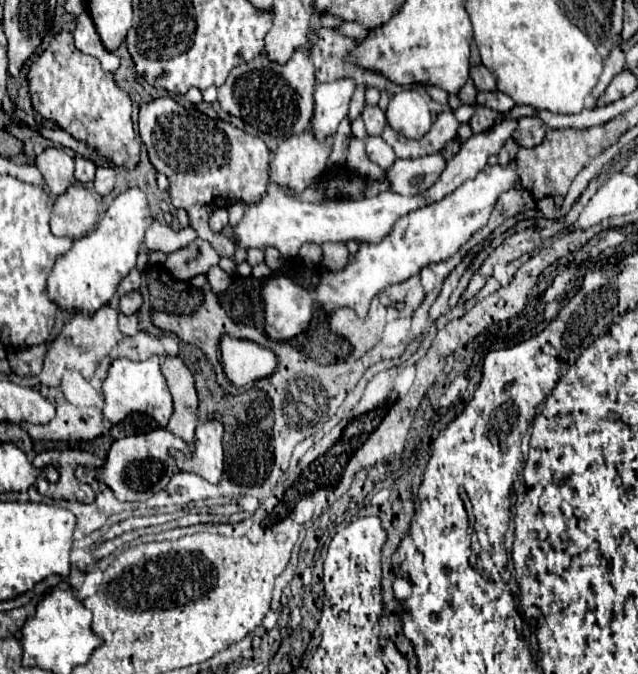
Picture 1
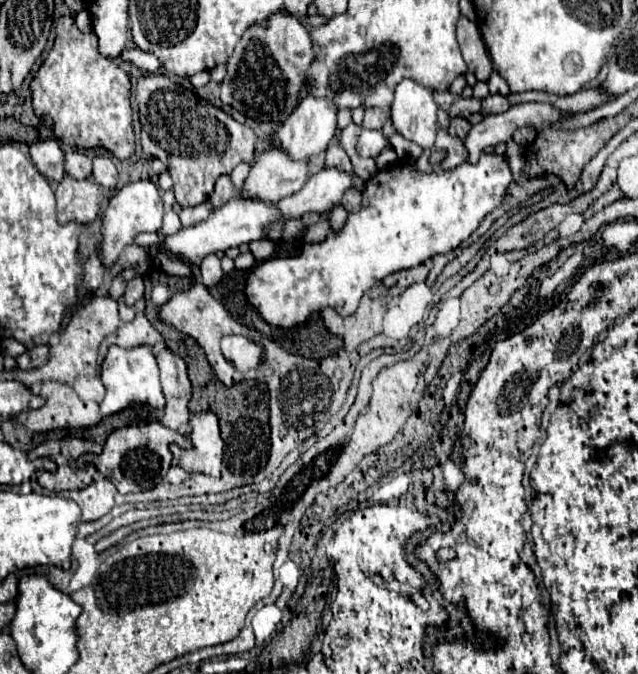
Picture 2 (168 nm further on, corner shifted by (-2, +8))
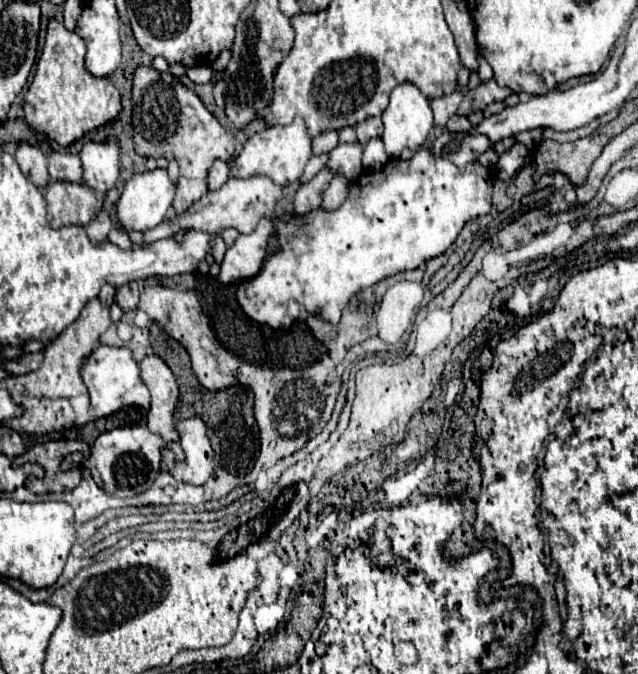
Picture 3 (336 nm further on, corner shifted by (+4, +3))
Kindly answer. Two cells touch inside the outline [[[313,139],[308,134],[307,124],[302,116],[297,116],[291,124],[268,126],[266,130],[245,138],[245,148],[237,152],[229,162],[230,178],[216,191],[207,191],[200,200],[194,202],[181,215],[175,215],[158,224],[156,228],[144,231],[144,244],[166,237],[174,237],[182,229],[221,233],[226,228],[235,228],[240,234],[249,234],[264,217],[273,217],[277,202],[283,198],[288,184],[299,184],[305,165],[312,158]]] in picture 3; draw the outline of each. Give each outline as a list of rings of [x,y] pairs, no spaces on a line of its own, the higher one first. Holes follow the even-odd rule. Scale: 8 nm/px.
[[[297,116],[291,124],[268,126],[266,130],[254,134],[251,138],[245,138],[245,148],[237,152],[234,159],[229,162],[230,175],[234,178],[250,178],[262,175],[271,178],[276,184],[289,188],[288,184],[299,184],[305,170],[305,165],[312,158],[313,139],[308,134],[307,124],[302,116]]]
[[[257,175],[250,178],[234,178],[230,176],[227,182],[216,191],[207,191],[200,200],[194,202],[181,215],[175,215],[158,224],[156,228],[144,231],[144,244],[149,244],[166,237],[174,237],[182,229],[221,233],[226,228],[235,228],[240,234],[249,234],[264,217],[273,217],[277,202],[283,198],[286,189],[267,176]]]

